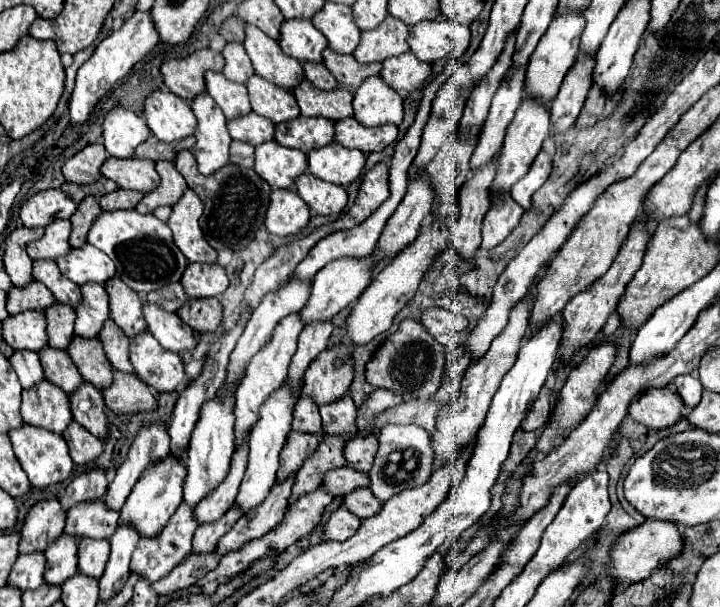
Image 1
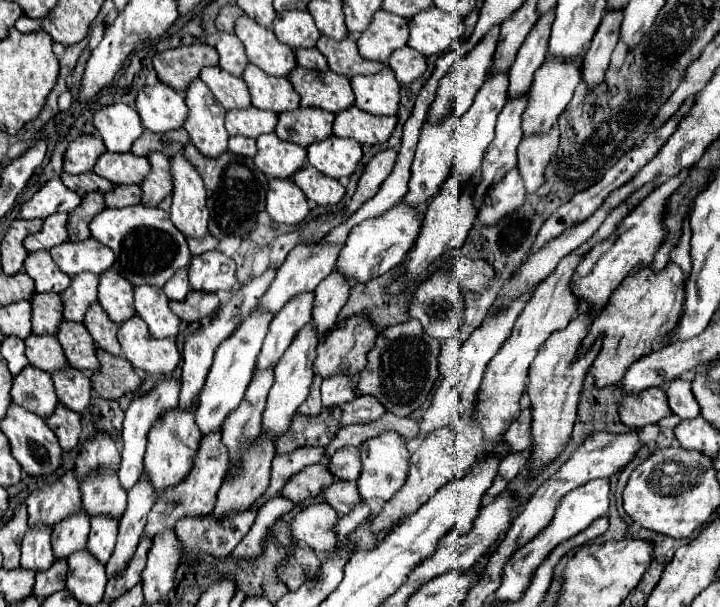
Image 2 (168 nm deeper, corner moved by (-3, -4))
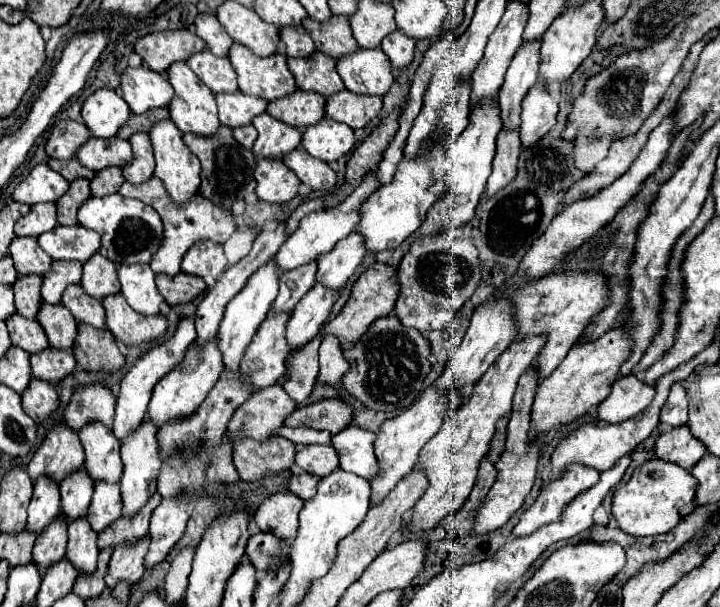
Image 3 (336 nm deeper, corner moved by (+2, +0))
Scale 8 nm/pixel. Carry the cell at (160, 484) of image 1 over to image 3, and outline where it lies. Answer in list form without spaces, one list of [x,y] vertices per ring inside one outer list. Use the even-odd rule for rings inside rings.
[[[217,340],[207,342],[205,348],[201,350],[197,350],[195,344],[191,344],[183,364],[173,372],[169,372],[163,380],[159,380],[159,384],[155,384],[153,398],[147,410],[147,420],[151,420],[157,428],[161,428],[171,420],[185,420],[193,416],[201,406],[201,402],[211,392],[211,388],[217,384],[221,370],[223,370],[223,360],[221,360],[221,352],[217,350]]]

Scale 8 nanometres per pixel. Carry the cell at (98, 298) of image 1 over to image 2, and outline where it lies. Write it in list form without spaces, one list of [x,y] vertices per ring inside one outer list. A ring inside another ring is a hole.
[[[80,272],[72,276],[70,286],[60,294],[64,304],[64,318],[72,322],[82,322],[88,304],[96,302],[98,276],[92,272]]]

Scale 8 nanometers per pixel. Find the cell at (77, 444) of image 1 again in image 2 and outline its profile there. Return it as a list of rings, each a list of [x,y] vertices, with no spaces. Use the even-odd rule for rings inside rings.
[[[62,402],[54,408],[54,412],[50,416],[44,418],[44,422],[52,428],[52,432],[58,436],[58,442],[62,446],[62,450],[70,452],[76,450],[78,446],[78,438],[80,438],[80,414],[72,412],[70,408],[66,408]]]

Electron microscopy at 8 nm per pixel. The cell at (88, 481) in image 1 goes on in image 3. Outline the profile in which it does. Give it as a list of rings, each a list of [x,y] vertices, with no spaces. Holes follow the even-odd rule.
[[[99,384],[85,386],[73,394],[73,400],[65,410],[65,420],[73,432],[79,432],[89,422],[101,422],[103,426],[113,428],[113,408],[115,400],[111,390]]]

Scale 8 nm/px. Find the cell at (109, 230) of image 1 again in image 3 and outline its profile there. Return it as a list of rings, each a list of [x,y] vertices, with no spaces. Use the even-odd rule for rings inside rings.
[[[119,194],[89,198],[79,208],[79,224],[101,234],[101,254],[113,264],[151,264],[151,256],[163,242],[163,222],[155,208]]]

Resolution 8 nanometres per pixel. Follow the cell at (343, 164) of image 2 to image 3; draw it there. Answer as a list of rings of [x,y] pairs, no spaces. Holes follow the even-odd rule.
[[[323,118],[319,124],[303,130],[301,146],[315,158],[323,162],[337,162],[355,146],[355,134],[347,124]]]

